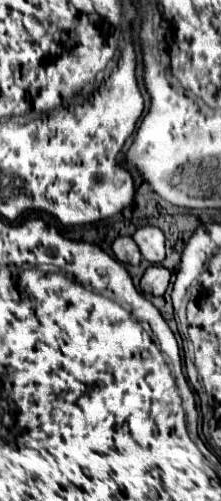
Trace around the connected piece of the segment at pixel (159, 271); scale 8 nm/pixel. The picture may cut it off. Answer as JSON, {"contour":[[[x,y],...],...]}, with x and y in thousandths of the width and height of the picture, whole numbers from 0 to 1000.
{"contour":[[[679,531],[633,559],[643,583],[688,591],[733,591],[760,579],[760,567],[769,567],[769,539],[742,531]]]}

